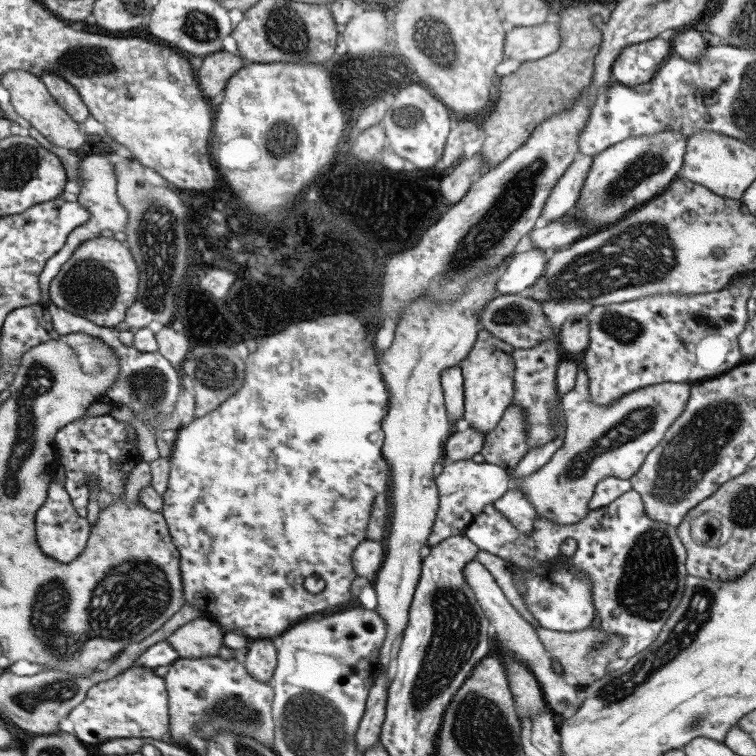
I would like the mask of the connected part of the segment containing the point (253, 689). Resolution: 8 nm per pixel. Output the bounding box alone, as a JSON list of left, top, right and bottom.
[163,655,274,754]

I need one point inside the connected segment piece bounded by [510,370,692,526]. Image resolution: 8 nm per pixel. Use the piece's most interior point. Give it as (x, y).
(599, 441)

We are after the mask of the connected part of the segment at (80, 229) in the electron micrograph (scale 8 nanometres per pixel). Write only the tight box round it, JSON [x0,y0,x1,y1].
[39,153,127,306]

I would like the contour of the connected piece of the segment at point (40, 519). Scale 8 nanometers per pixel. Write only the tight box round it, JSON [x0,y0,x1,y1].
[34,480,91,564]

